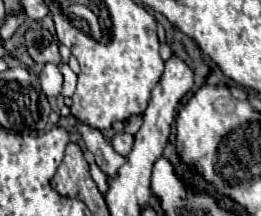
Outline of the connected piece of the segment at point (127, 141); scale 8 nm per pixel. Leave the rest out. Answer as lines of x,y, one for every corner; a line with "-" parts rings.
125,132
115,134
113,140
111,140
111,146
113,146
113,150
117,154
123,154
125,156
125,152
129,152
129,148
133,146
133,136
131,134
125,134

